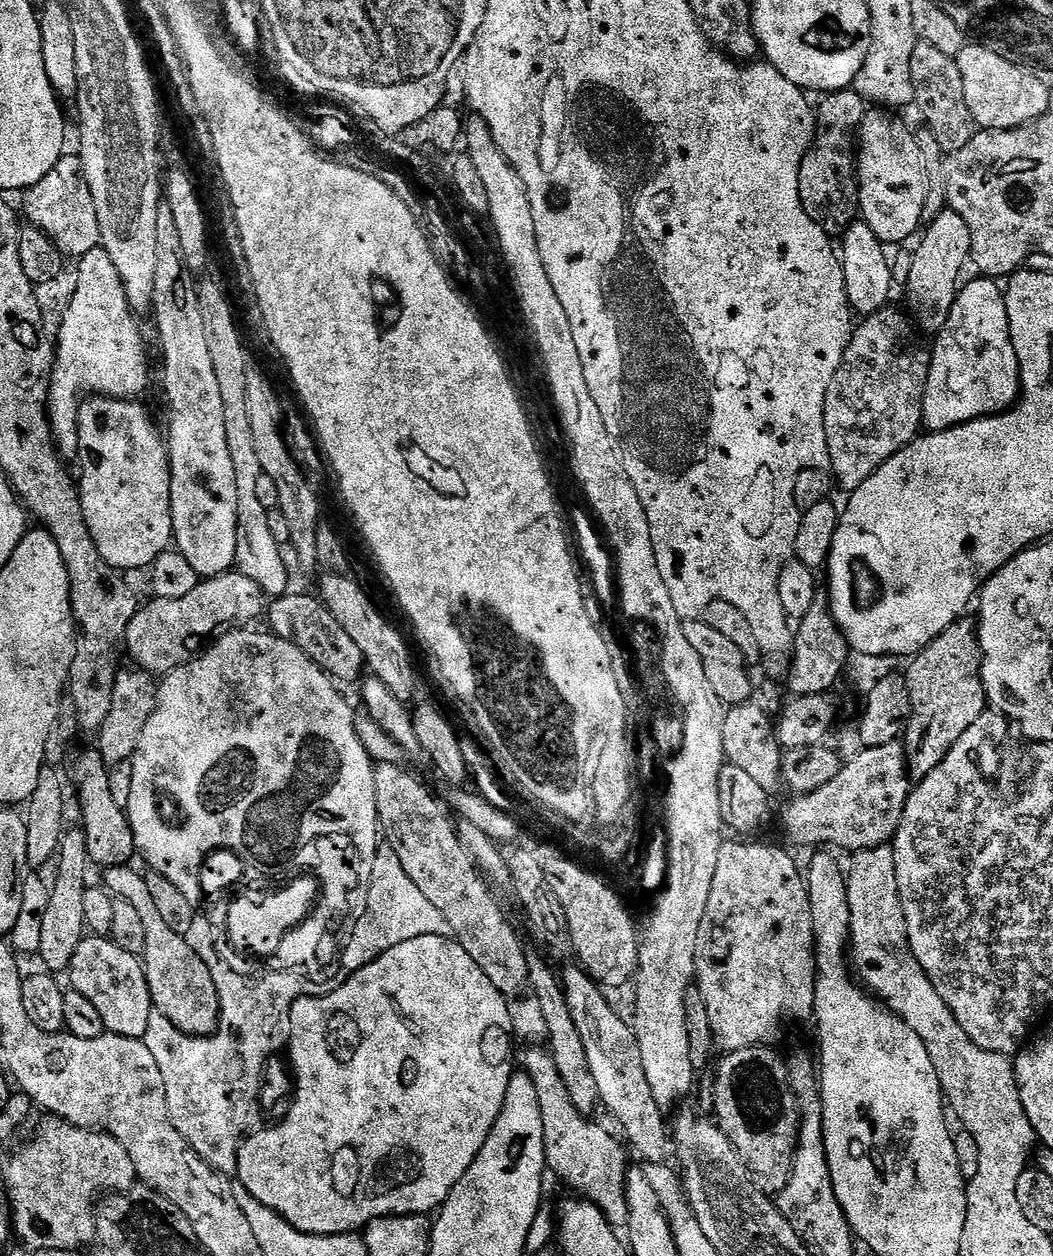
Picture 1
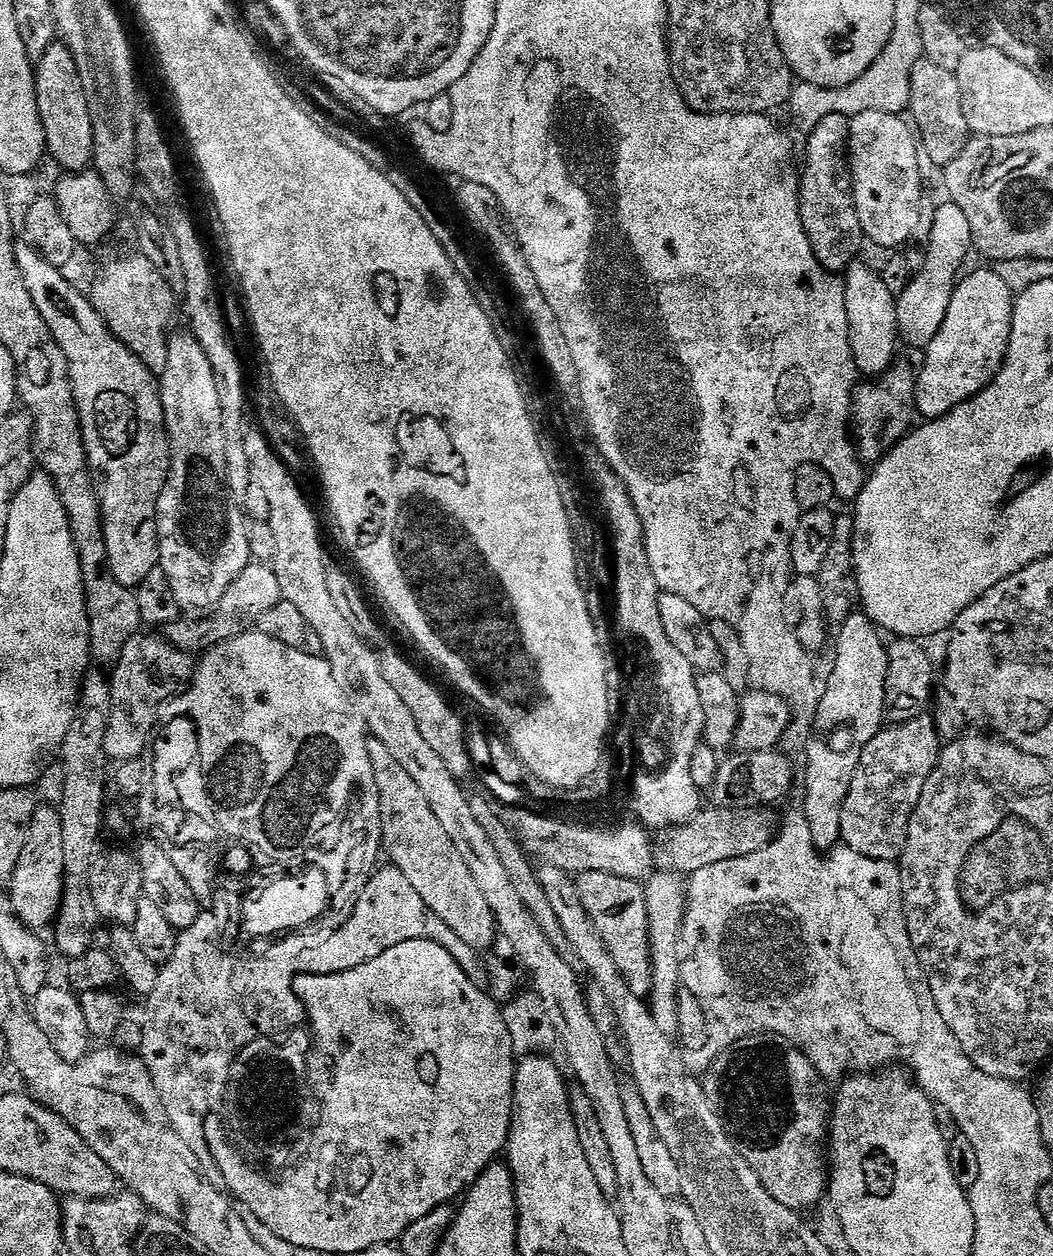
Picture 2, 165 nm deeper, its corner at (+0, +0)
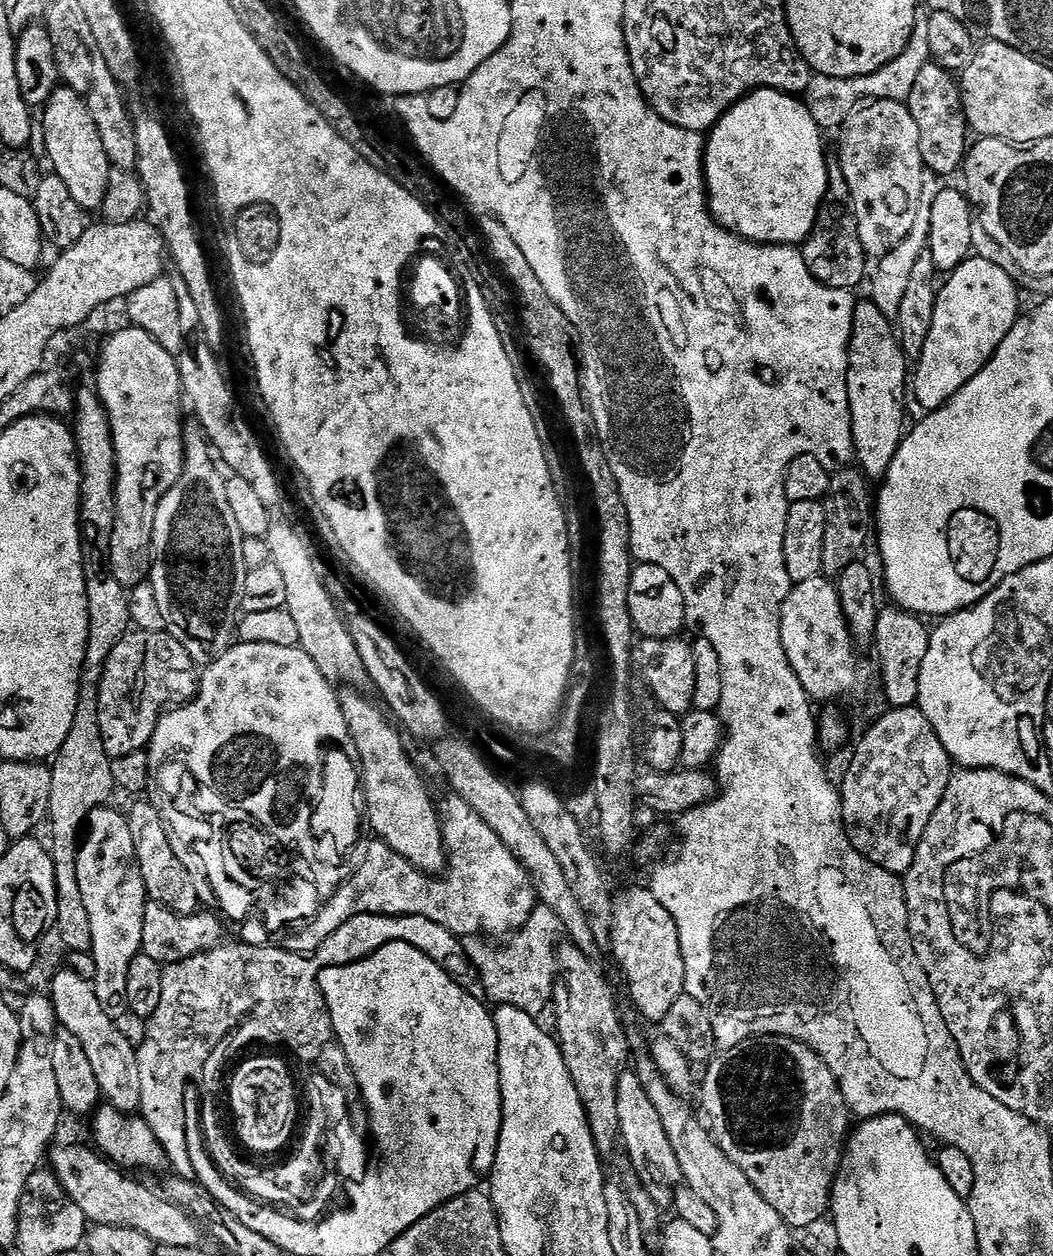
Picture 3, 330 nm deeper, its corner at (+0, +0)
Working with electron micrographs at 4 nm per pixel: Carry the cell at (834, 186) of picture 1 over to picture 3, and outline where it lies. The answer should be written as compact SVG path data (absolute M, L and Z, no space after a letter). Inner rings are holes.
M829 163L828 194L824 205L818 210L814 230L810 230L808 239L802 245L802 251L806 262L806 270L810 270L810 274L815 280L831 288L856 290L856 287L863 280L865 283L870 264L867 264L869 261L866 259L862 242L858 238L856 220L852 216L849 205L845 203L847 200L848 187L839 163Z

